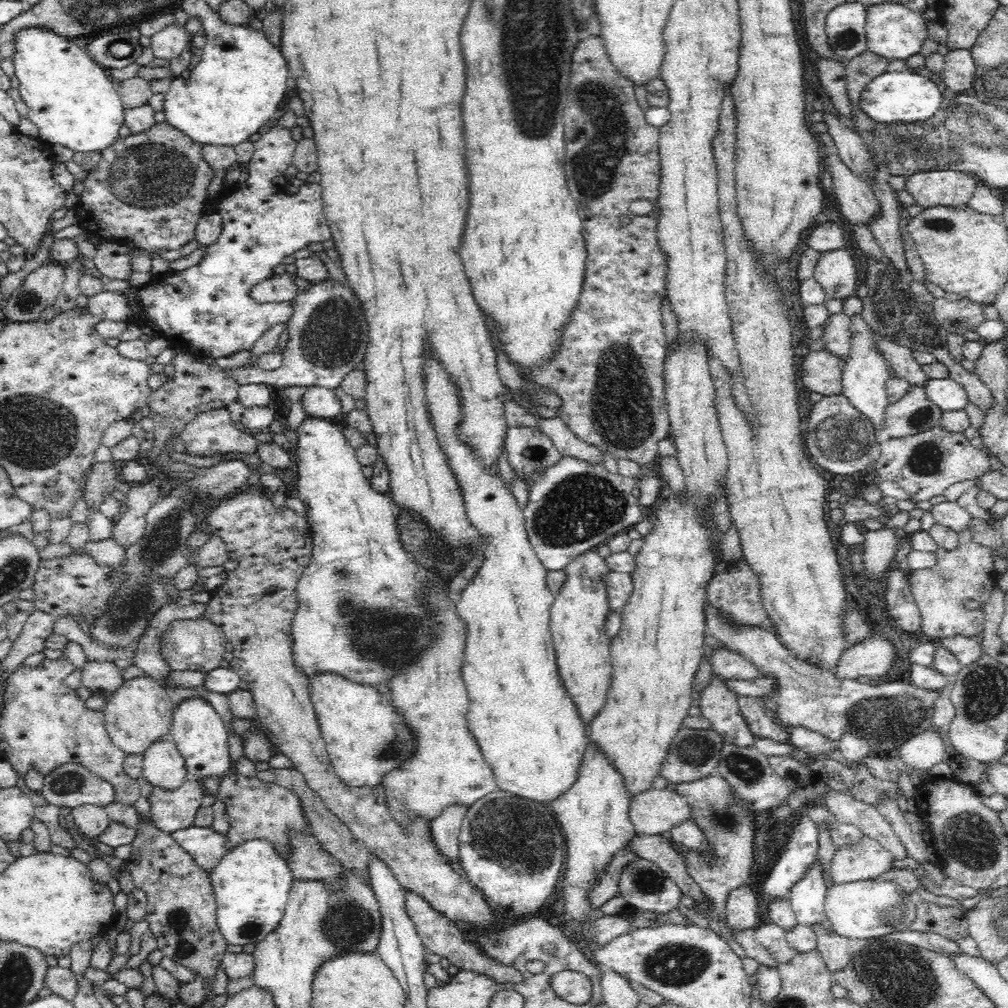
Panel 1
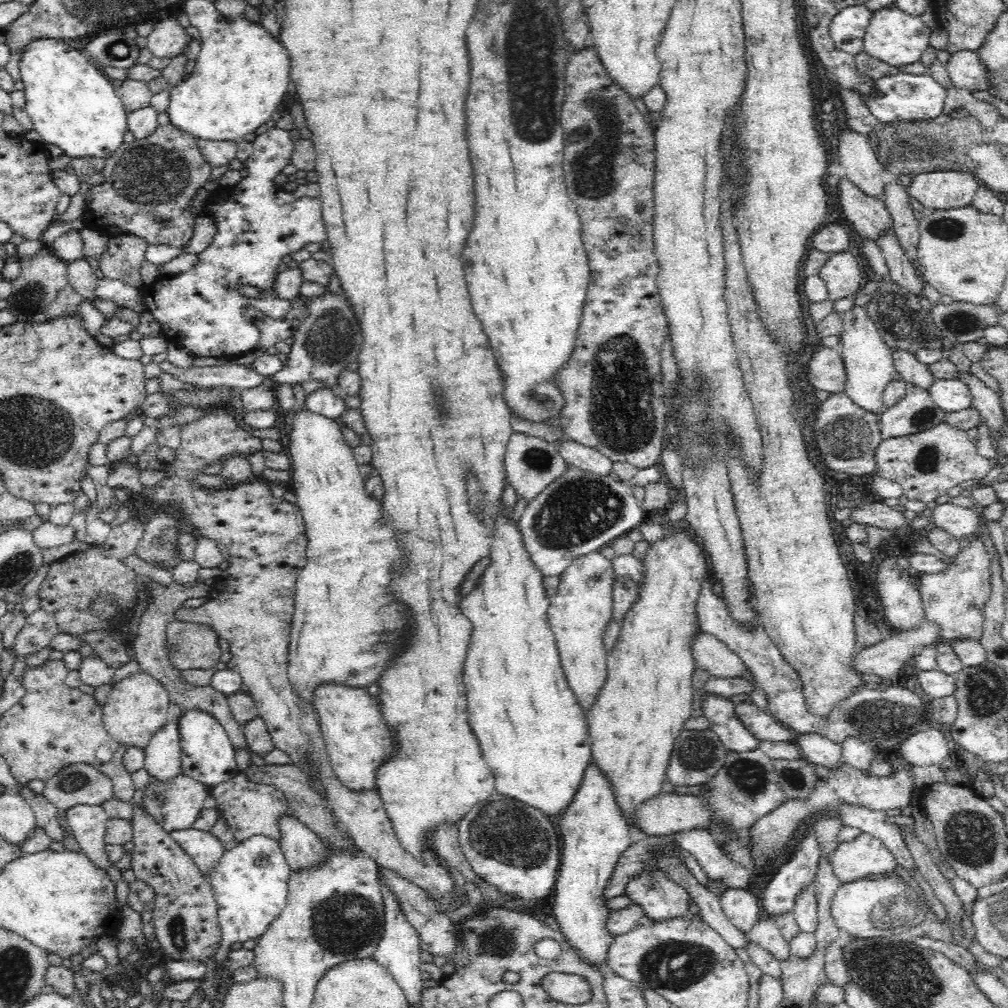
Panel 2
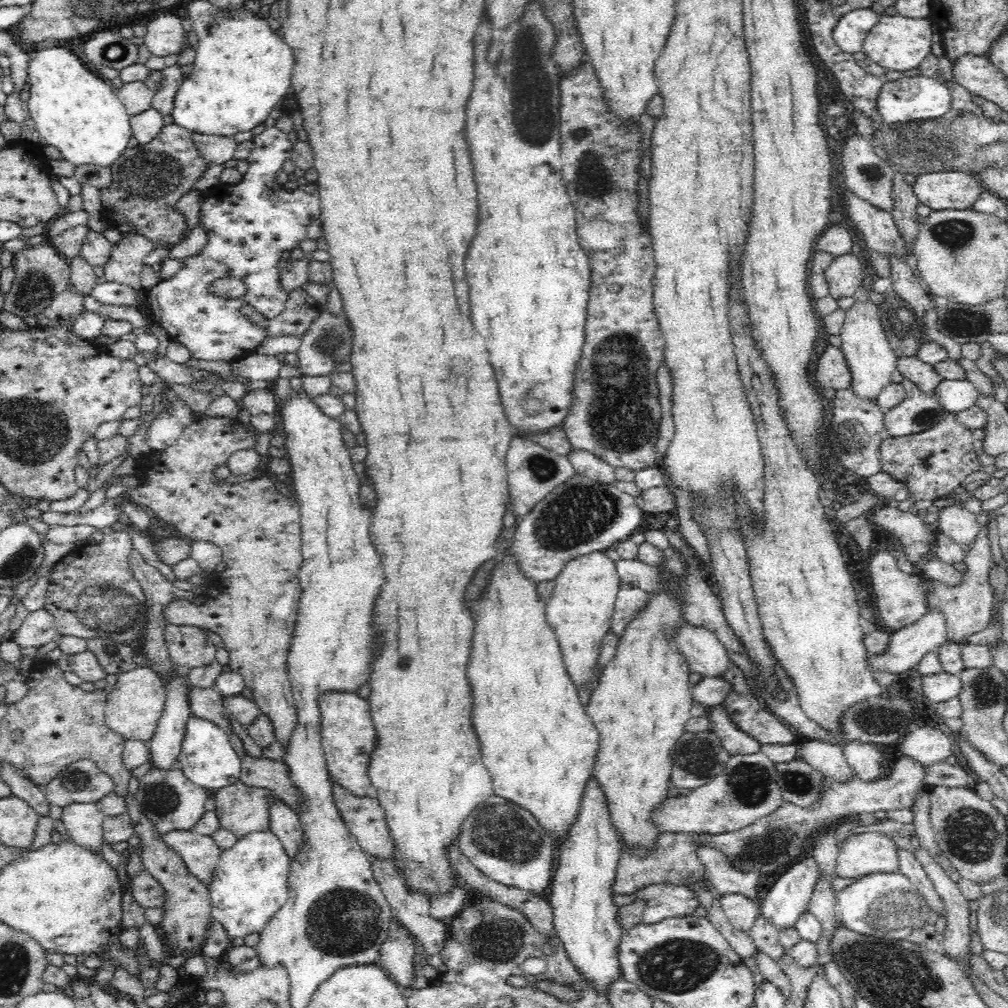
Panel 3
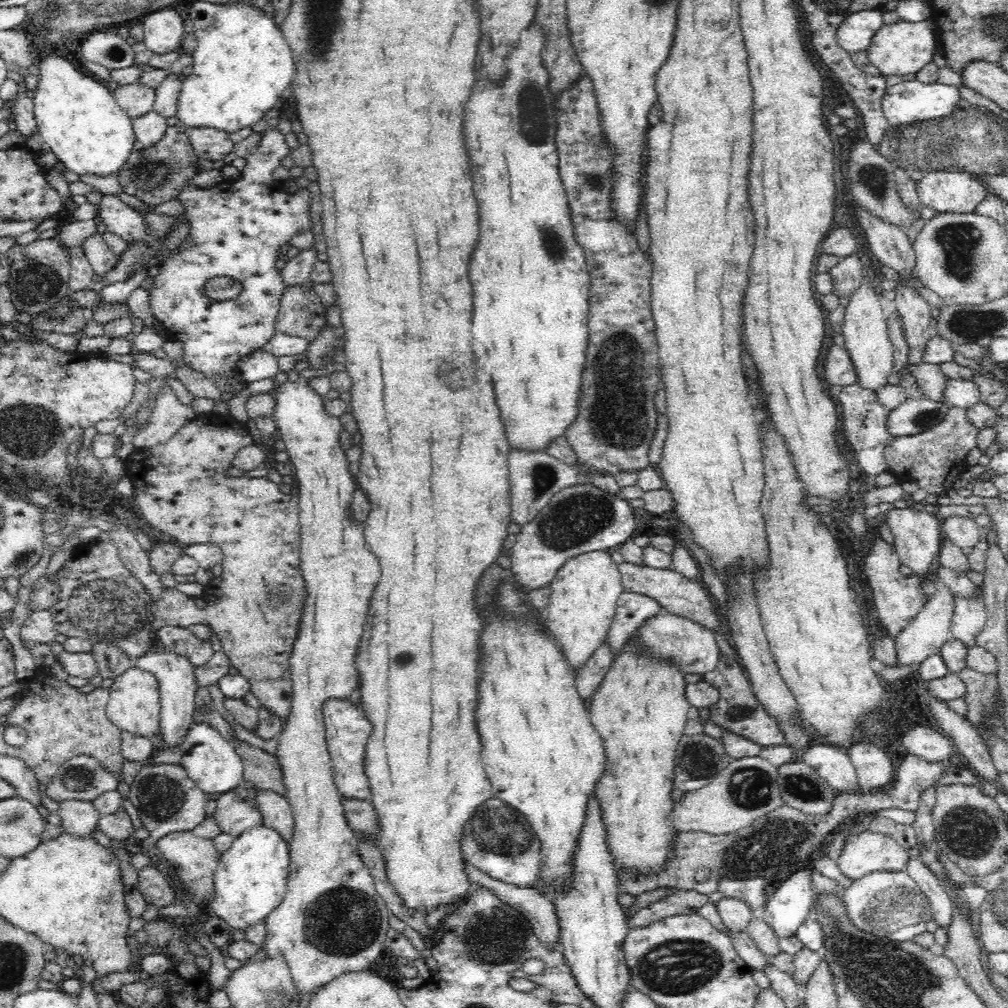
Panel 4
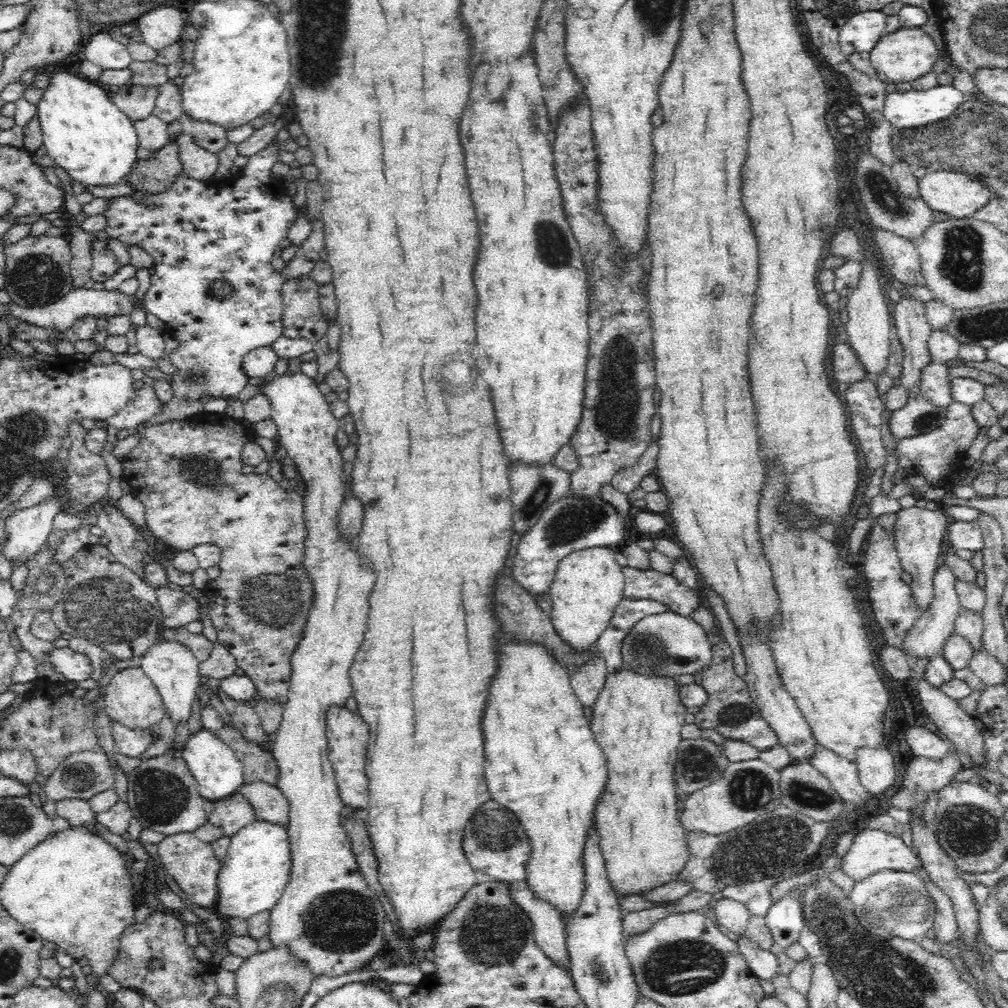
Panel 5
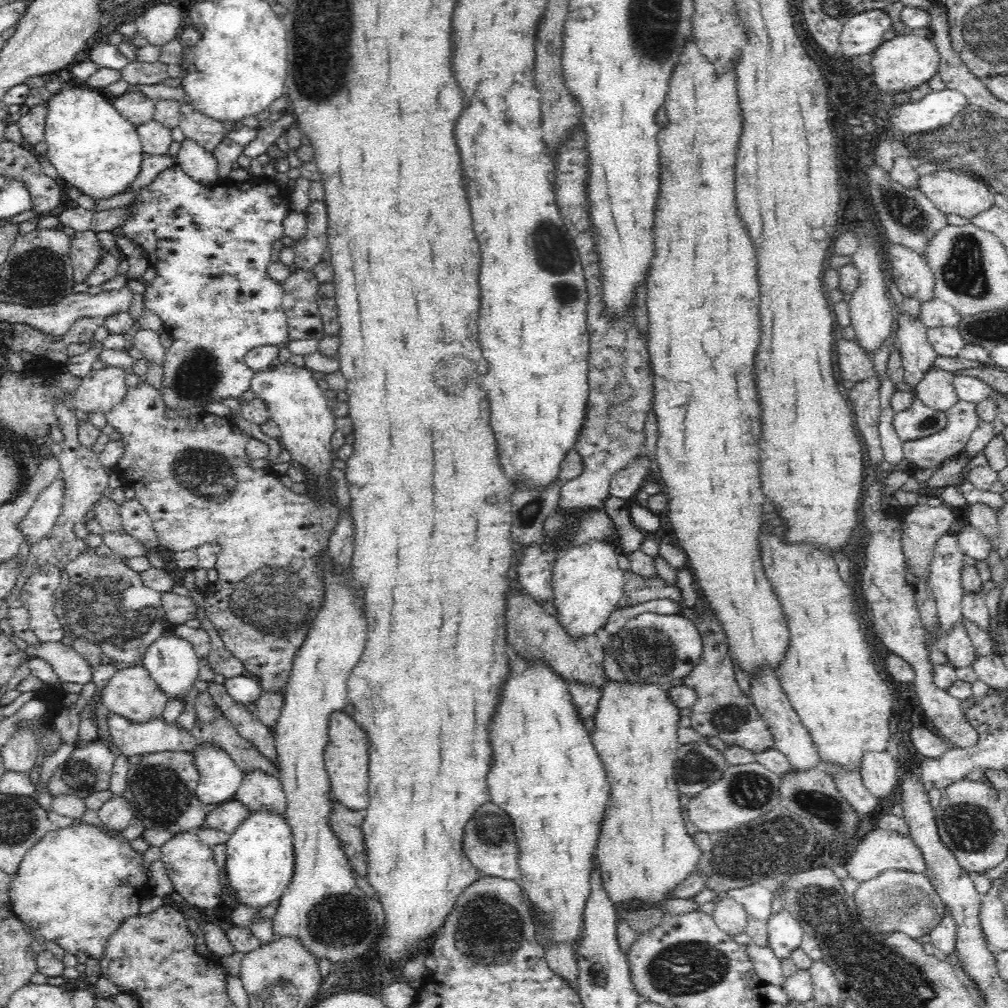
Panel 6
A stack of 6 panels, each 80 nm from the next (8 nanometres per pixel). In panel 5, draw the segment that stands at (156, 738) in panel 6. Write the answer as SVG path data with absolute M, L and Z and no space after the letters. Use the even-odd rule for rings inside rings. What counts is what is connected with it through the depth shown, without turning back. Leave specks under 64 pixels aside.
M113 721L111 725L118 752L130 758L140 758L148 750L154 740L154 731L158 728L157 725L150 730L132 730Z

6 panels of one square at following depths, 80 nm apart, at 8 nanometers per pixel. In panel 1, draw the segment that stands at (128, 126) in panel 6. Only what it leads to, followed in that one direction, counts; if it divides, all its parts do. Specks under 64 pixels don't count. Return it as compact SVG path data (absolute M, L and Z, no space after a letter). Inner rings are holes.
M28 28L18 32L16 54L11 59L16 78L20 81L19 92L27 106L27 117L40 128L42 141L72 148L75 153L89 153L92 150L102 153L120 138L118 129L125 122L125 106L112 78L108 78L107 70L94 63L84 44L76 44L74 40L43 31L42 28Z

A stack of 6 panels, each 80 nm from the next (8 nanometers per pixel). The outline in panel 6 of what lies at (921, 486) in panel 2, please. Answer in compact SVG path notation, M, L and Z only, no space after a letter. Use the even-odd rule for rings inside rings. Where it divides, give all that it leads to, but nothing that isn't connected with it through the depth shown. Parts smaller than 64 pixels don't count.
M959 400L945 413L947 414L947 423L940 432L934 433L925 439L903 443L903 458L906 458L911 466L916 469L930 468L930 470L938 470L946 460L950 460L952 456L965 450L971 434L978 428L980 417L977 415L977 403Z

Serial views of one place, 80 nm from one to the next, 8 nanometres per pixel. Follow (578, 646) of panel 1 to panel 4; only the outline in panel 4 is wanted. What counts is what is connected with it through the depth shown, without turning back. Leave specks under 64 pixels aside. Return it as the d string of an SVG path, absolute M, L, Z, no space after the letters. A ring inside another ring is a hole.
M598 549L572 557L571 560L560 566L554 580L549 584L551 593L549 594L549 603L544 610L548 620L546 626L548 626L548 632L557 640L567 663L575 672L580 670L582 664L586 664L586 660L606 639L615 616L618 599L624 592L619 565L612 560L610 552Z

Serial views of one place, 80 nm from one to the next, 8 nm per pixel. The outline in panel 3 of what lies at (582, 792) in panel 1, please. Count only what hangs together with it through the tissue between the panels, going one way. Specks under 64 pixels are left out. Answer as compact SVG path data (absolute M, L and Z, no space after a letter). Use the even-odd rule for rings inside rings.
M592 775L582 793L577 819L569 828L569 838L556 857L552 896L547 898L553 910L555 938L563 942L562 946L584 979L584 985L595 988L607 998L610 996L610 984L624 978L617 948L625 929L617 923L616 912L620 906L612 901L614 879L623 851L618 831L610 822L606 795L602 794L602 787Z

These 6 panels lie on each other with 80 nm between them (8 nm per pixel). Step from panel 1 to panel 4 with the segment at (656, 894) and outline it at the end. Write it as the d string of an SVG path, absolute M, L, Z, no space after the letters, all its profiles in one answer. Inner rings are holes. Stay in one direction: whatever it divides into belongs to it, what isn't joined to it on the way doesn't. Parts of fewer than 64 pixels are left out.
M678 889L664 898L653 902L648 908L634 912L627 919L630 929L642 928L668 916L694 914L708 902L708 896L695 890Z

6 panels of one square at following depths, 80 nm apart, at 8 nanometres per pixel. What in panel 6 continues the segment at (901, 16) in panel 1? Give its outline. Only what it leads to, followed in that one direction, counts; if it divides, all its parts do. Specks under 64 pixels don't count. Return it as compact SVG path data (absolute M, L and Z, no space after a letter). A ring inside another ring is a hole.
M914 34L894 36L886 40L871 54L873 75L870 81L880 92L910 91L924 82L929 82L939 71L940 55L935 45L927 37L920 38Z

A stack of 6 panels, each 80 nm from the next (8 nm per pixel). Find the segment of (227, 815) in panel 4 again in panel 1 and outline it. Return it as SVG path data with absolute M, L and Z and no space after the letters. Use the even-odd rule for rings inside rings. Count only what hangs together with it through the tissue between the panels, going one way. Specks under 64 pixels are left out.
M234 772L221 779L215 797L222 799L222 803L226 805L227 814L230 817L230 826L225 836L233 848L248 840L254 840L255 837L258 840L268 840L270 844L276 846L277 852L289 864L290 859L287 858L287 854L290 853L290 832L294 832L297 829L297 832L306 832L310 836L313 835L310 830L310 823L304 817L304 809L302 809L300 797L294 791L288 790L279 784L264 782L258 777L242 776Z

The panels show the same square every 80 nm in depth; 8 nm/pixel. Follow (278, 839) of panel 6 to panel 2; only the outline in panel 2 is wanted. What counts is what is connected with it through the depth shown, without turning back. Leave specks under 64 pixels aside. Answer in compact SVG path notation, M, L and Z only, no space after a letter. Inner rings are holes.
M256 835L238 842L234 848L225 850L216 865L208 875L211 890L217 907L218 926L221 940L215 952L217 964L217 982L227 980L224 963L234 942L256 940L266 932L270 922L282 912L287 903L288 884L291 868L289 861L281 849L281 844L273 837Z

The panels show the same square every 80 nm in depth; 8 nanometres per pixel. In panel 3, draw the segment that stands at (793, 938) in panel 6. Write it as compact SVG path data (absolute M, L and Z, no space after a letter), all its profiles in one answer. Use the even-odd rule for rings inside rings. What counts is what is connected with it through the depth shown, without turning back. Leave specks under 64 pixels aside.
M810 849L809 855L803 856L798 864L787 868L786 872L783 872L782 876L779 876L771 886L764 899L761 900L760 911L762 916L768 919L778 930L787 929L792 925L795 926L798 917L808 909L813 890L820 875L818 863L816 863L816 859L812 855L812 849Z

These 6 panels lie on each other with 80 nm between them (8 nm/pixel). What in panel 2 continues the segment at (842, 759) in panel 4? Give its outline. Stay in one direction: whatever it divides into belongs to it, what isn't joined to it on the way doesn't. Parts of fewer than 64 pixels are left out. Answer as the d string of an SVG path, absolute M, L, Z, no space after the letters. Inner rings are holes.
M797 733L794 735L794 742L800 747L802 758L810 764L831 768L832 771L842 768L841 744L816 733Z

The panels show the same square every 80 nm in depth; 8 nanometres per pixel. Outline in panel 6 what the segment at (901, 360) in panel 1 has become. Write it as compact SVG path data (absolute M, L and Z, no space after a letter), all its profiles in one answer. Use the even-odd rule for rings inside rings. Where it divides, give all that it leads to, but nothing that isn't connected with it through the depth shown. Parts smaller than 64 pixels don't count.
M932 365L916 385L917 397L935 411L948 411L959 401L954 388L954 377L952 371Z

